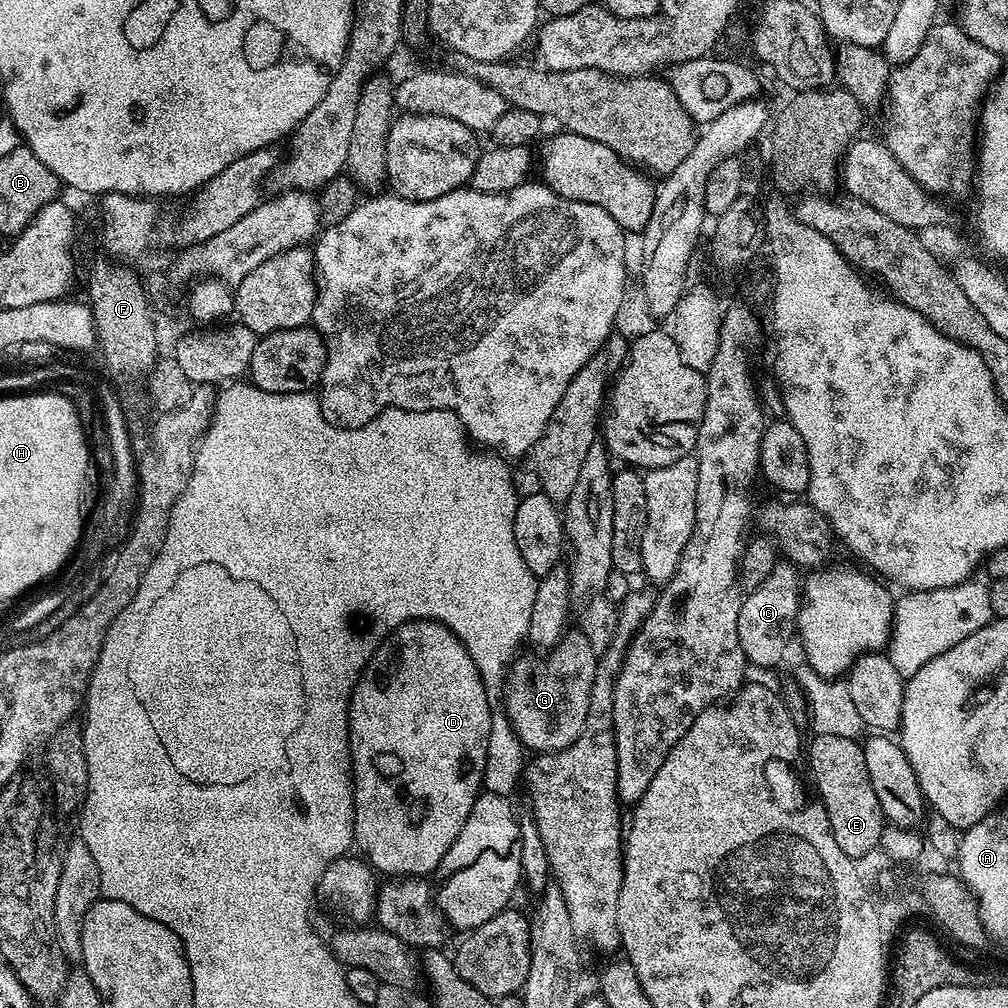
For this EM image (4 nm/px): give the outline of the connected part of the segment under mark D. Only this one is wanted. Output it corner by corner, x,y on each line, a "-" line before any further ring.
428,622
417,628
420,628
417,632
408,632
412,630
397,630
391,633
390,639
382,648
384,665
382,665
381,668
375,668
375,666
369,667
367,671
361,675
360,680
352,691
352,701
348,708
348,737
352,741
352,783
354,785
352,793
354,794
354,802
356,803
356,839
354,844
357,849
360,847
361,850
364,851
364,853
362,853
363,859
367,861
377,873
383,874
383,872
385,872
385,877
388,878
424,878
429,875
427,872
435,873
437,869
439,869
442,858
446,854
446,850
450,850
450,846
458,838
458,834
463,832
466,818
472,813
474,802
478,799
484,787
484,771
486,770
486,758
488,757
488,743
490,742
490,734
492,733
492,725
494,723
494,717
492,717
493,701
488,695
488,689
484,687
484,679
480,676
478,666
474,662
474,658
469,654
464,643
462,643
445,624

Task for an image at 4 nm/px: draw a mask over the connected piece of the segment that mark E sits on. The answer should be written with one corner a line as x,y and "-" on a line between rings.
816,734
806,748
810,775
822,789
822,802
834,834
834,842
847,856
861,858
880,848
886,827
883,808
874,792
870,771
859,739
838,738
835,734

